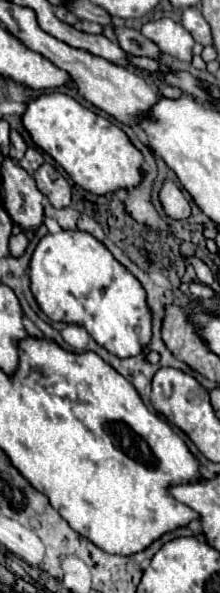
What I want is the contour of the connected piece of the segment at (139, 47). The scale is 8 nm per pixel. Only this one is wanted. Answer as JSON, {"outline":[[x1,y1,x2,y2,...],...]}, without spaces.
{"outline":[[117,28,115,34,117,34,117,44,125,52,135,54,135,56,147,56,147,58,159,60,159,56,161,56,159,48,149,38,145,38,141,32,131,30,131,28]]}

